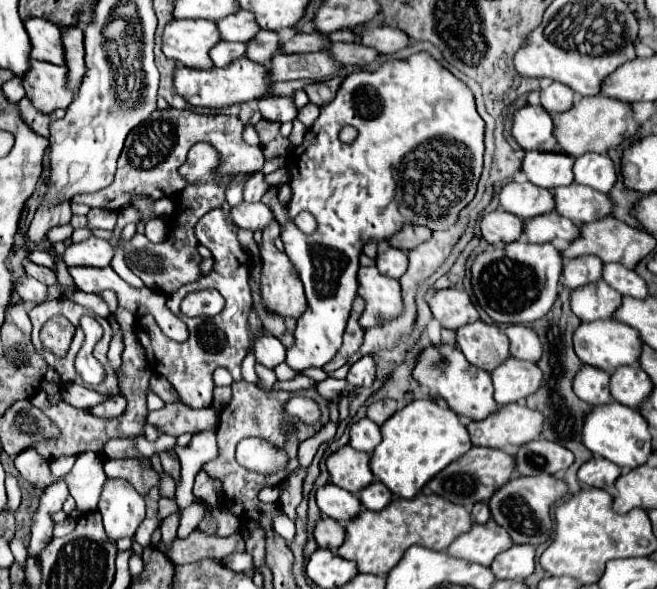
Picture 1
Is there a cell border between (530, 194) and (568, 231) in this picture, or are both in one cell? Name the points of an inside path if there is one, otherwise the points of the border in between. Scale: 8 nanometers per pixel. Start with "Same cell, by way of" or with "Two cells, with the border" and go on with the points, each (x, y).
Two cells, with the border (524, 220), (532, 219), (533, 217), (538, 217), (539, 215), (549, 214), (556, 210)

